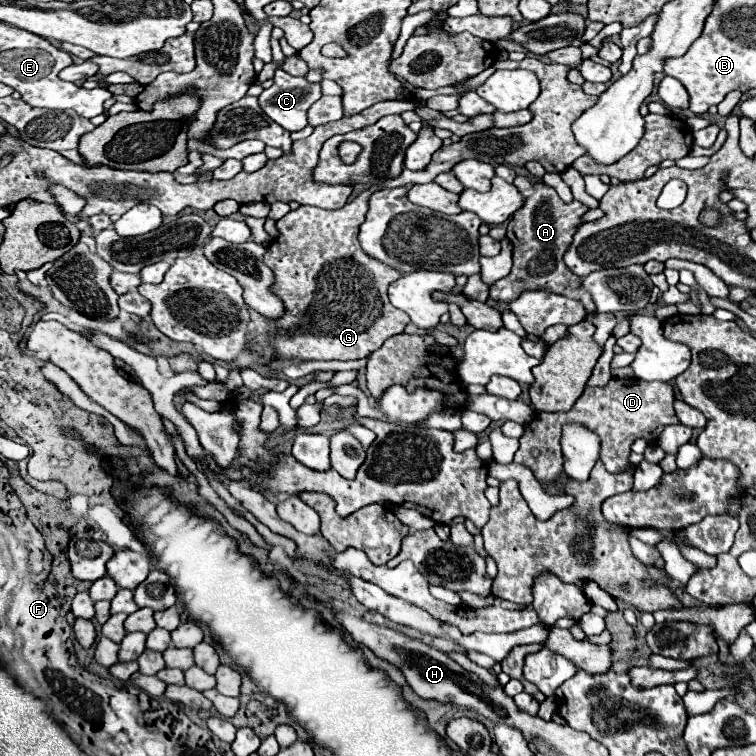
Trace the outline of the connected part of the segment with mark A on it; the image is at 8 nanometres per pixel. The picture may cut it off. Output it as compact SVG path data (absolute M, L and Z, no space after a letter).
M518 174L514 184L526 198L524 206L508 222L508 238L514 246L514 266L506 278L490 286L490 298L510 302L524 290L550 290L554 294L580 300L584 302L586 312L594 312L596 304L592 304L592 296L586 290L580 290L580 276L572 274L562 260L564 250L568 250L572 244L572 236L582 224L582 216L588 212L588 208L578 200L572 200L570 204L562 202L552 186L524 174Z

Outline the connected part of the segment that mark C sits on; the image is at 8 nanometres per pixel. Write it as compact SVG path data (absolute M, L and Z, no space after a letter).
M276 70L274 84L264 90L258 100L268 118L294 132L302 130L308 124L308 106L312 106L312 102L316 102L320 96L320 82L312 84L306 78L290 76L284 70Z

